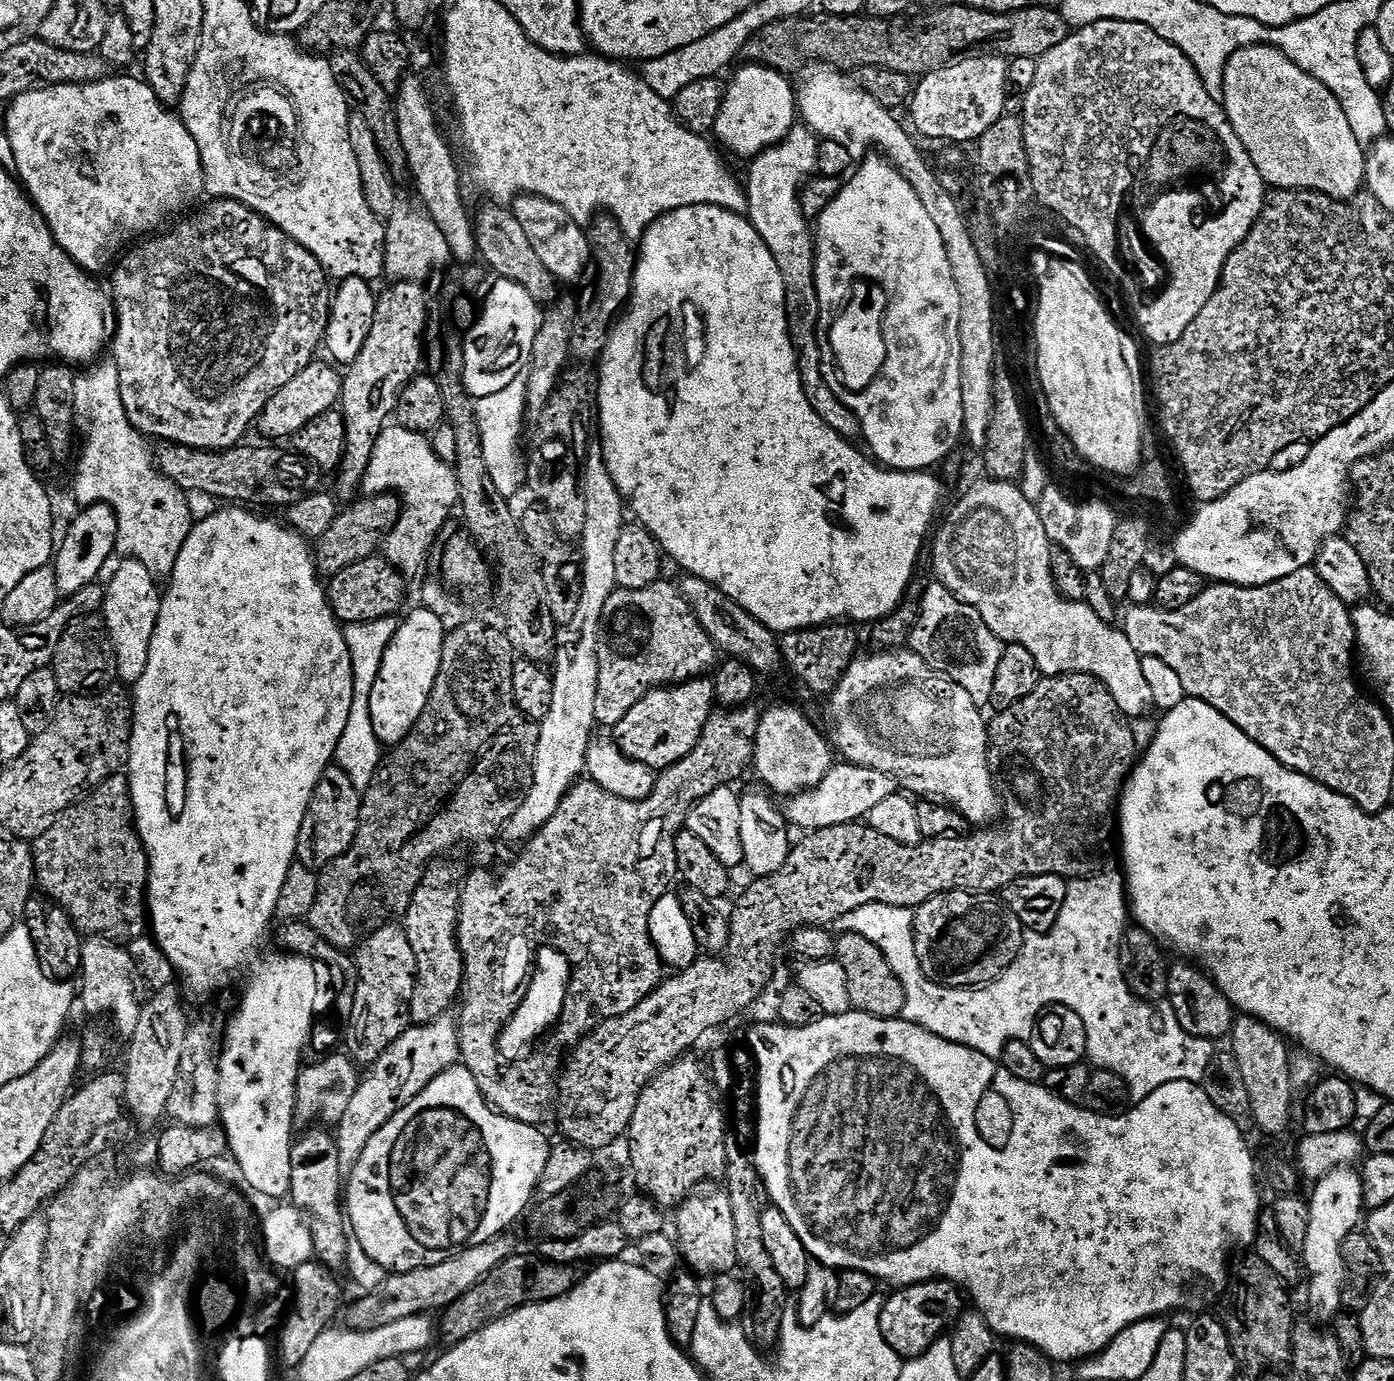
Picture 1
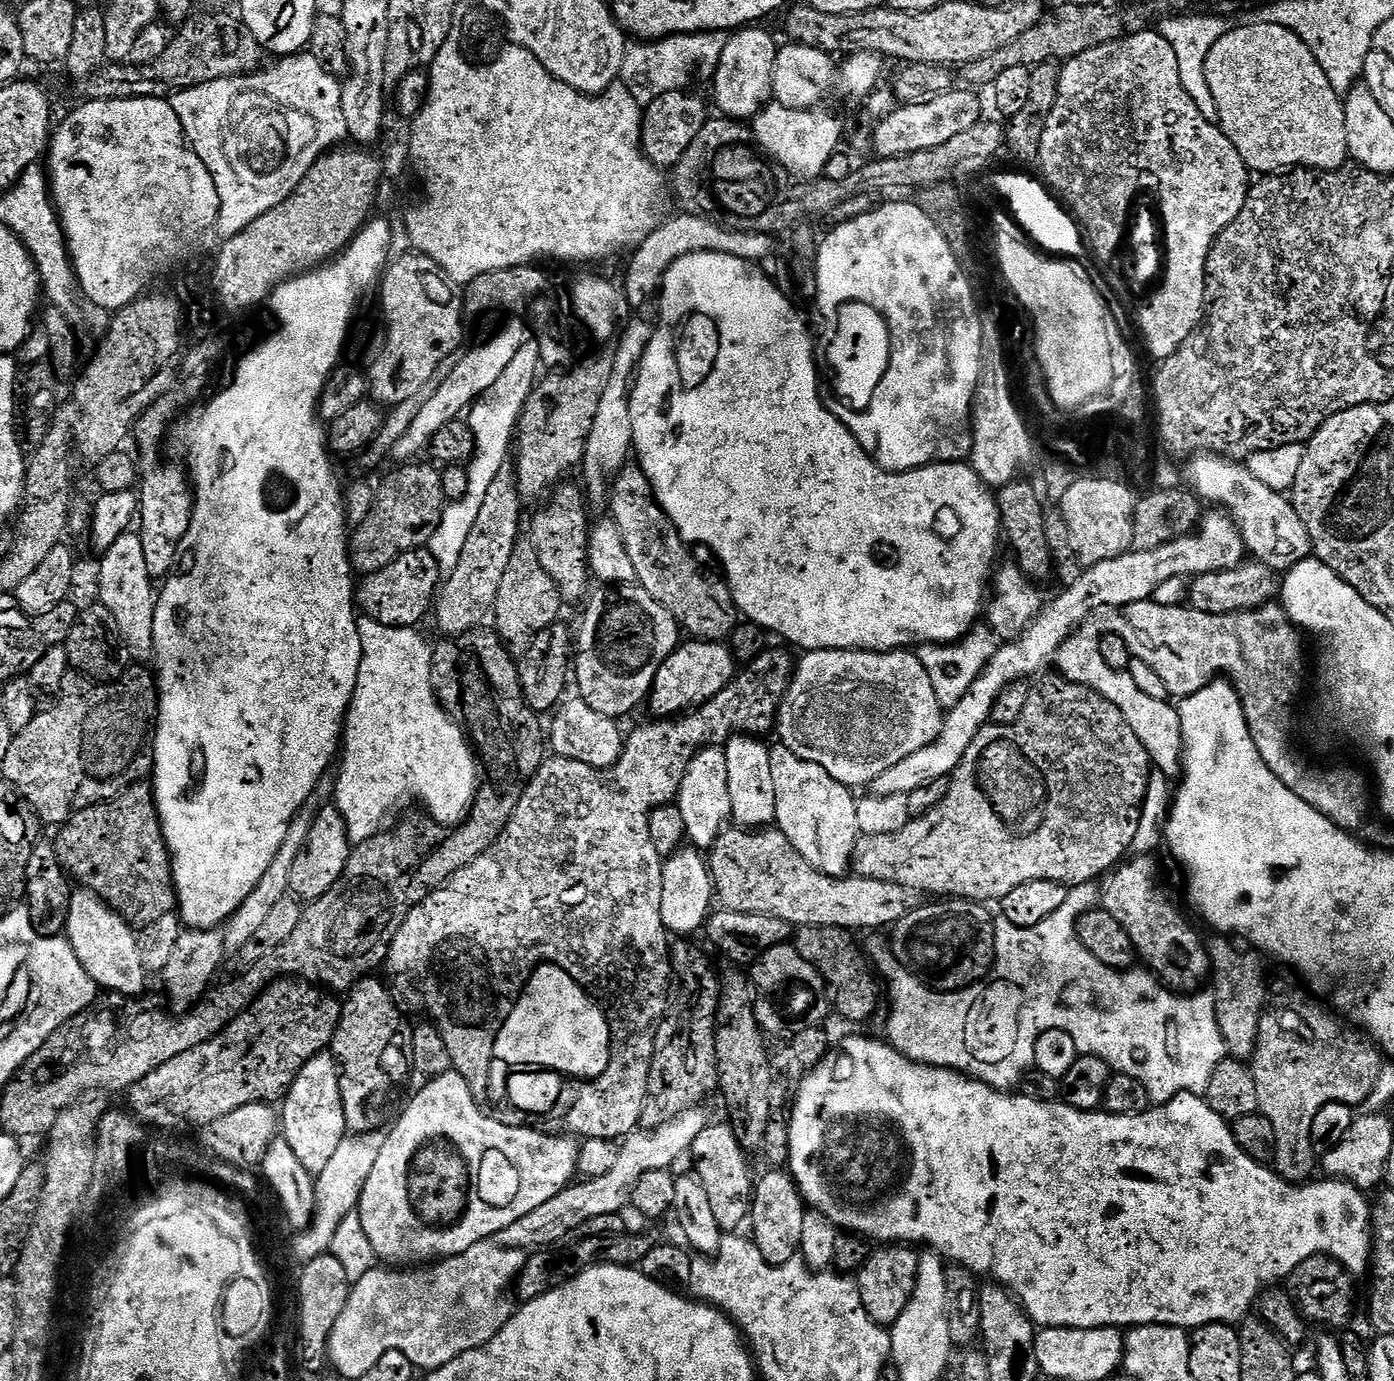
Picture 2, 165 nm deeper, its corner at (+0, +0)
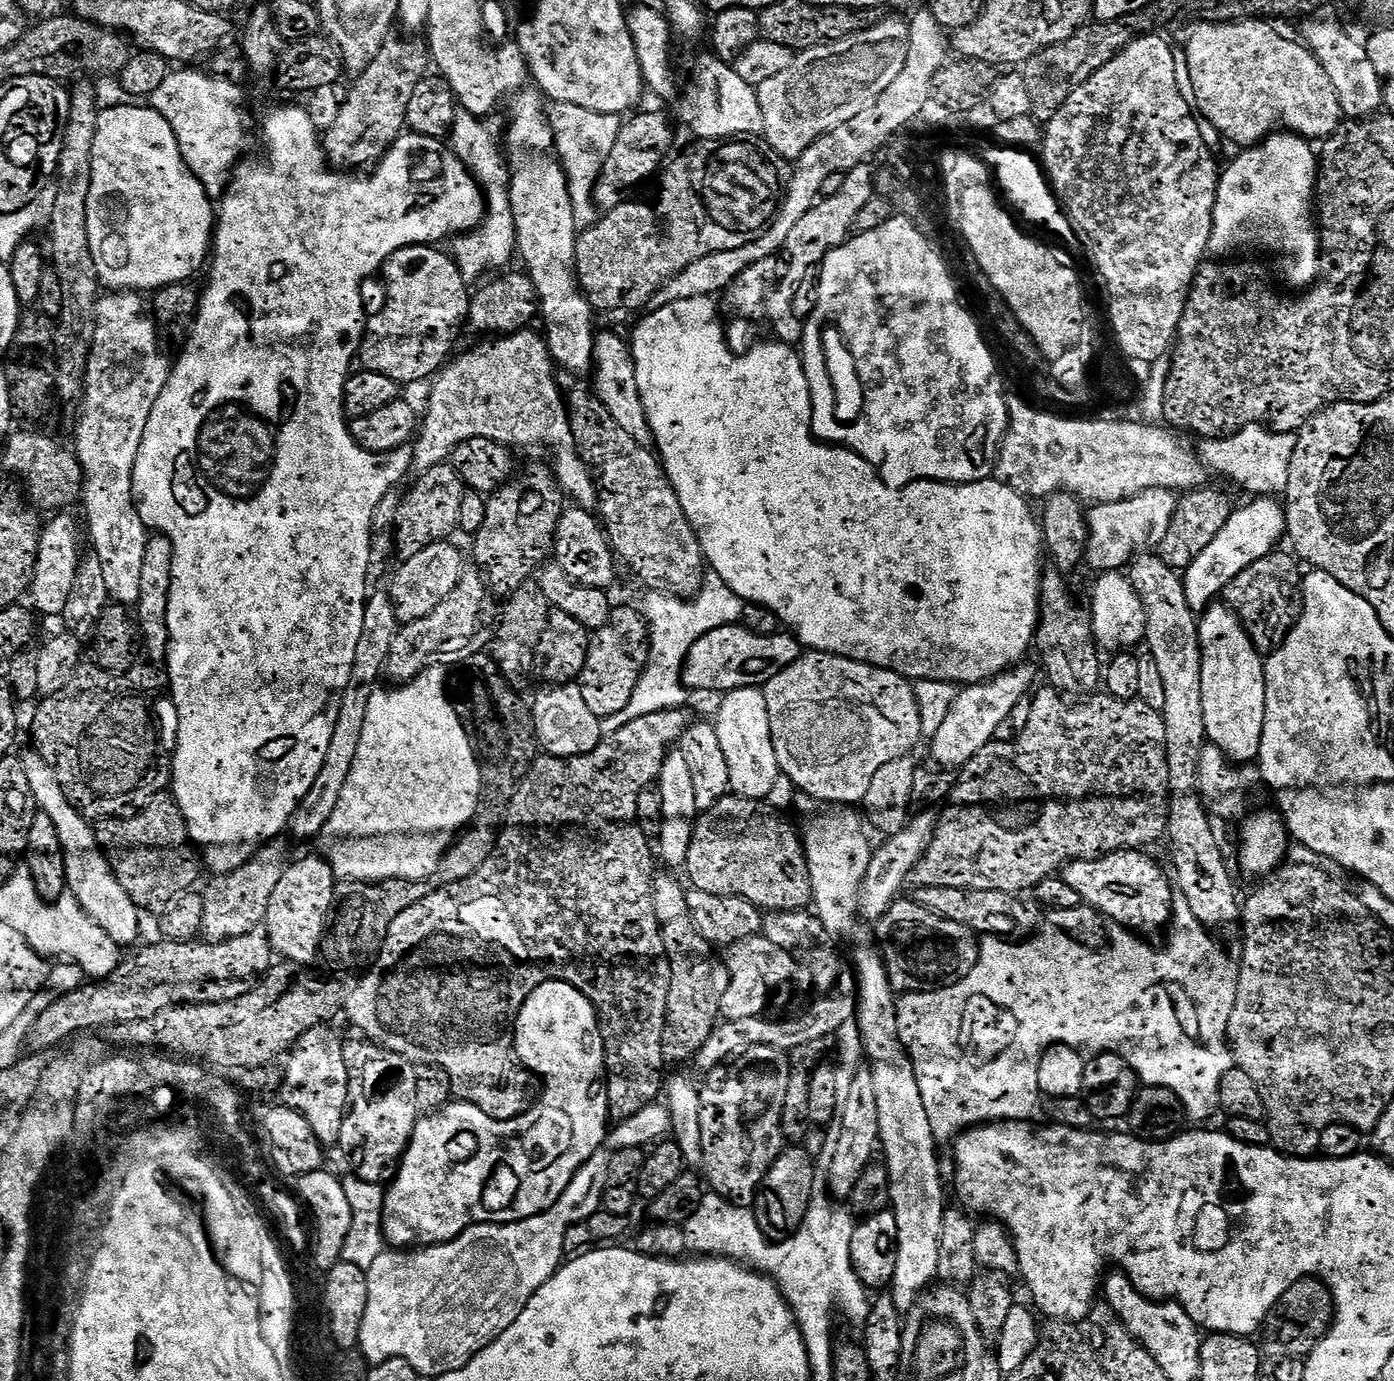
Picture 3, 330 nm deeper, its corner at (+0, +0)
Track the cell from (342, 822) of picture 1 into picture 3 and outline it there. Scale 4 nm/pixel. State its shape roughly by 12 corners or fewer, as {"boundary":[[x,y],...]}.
{"boundary":[[319,854],[293,859],[263,927],[281,961],[319,957],[338,881]]}

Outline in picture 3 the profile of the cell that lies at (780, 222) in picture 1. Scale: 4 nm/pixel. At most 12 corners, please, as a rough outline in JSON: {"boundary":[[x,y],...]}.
{"boundary":[[908,20],[797,51],[755,85],[789,162],[902,74]]}

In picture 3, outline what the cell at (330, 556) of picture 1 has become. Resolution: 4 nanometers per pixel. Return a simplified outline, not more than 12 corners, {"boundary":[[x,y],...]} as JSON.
{"boundary":[[448,462],[396,508],[401,561],[459,529],[465,482]]}

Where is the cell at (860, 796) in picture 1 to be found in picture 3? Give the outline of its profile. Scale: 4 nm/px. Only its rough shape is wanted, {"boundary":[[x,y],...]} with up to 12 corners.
{"boundary":[[1021,662],[970,684],[938,732],[933,761],[963,769],[997,739],[1035,670]]}

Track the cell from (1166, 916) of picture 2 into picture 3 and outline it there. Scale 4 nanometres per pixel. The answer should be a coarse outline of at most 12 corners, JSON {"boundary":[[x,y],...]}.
{"boundary":[[1144,850],[1075,860],[1066,886],[1113,925],[1167,929],[1174,884]]}

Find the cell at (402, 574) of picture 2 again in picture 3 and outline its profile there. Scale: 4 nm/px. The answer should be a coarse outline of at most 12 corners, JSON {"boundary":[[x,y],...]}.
{"boundary":[[452,542],[403,561],[390,595],[401,625],[434,614],[466,570]]}

